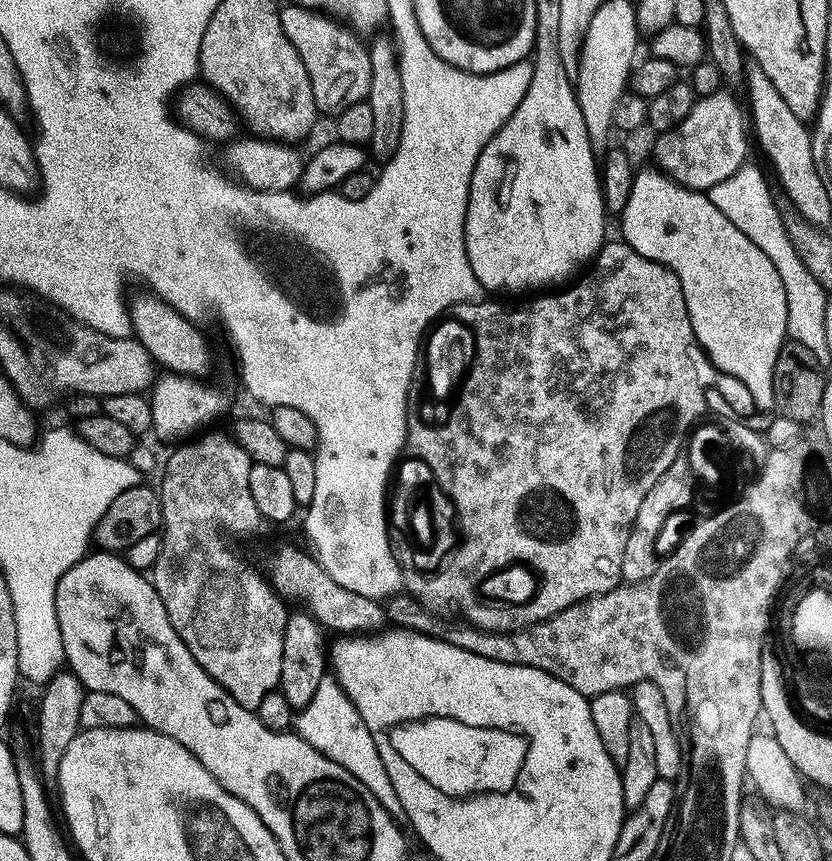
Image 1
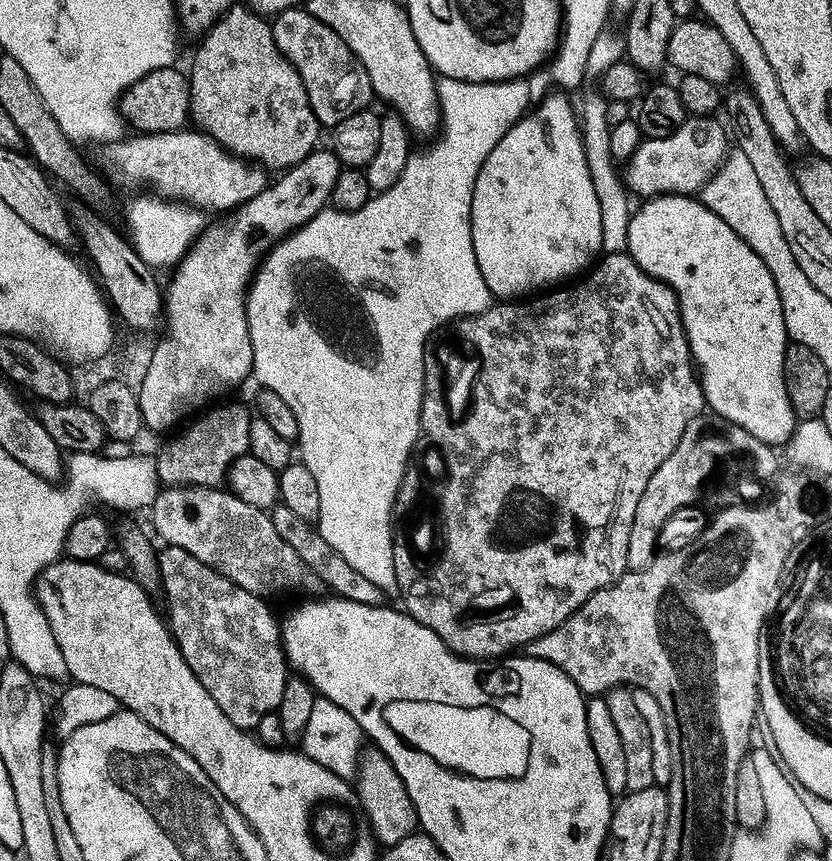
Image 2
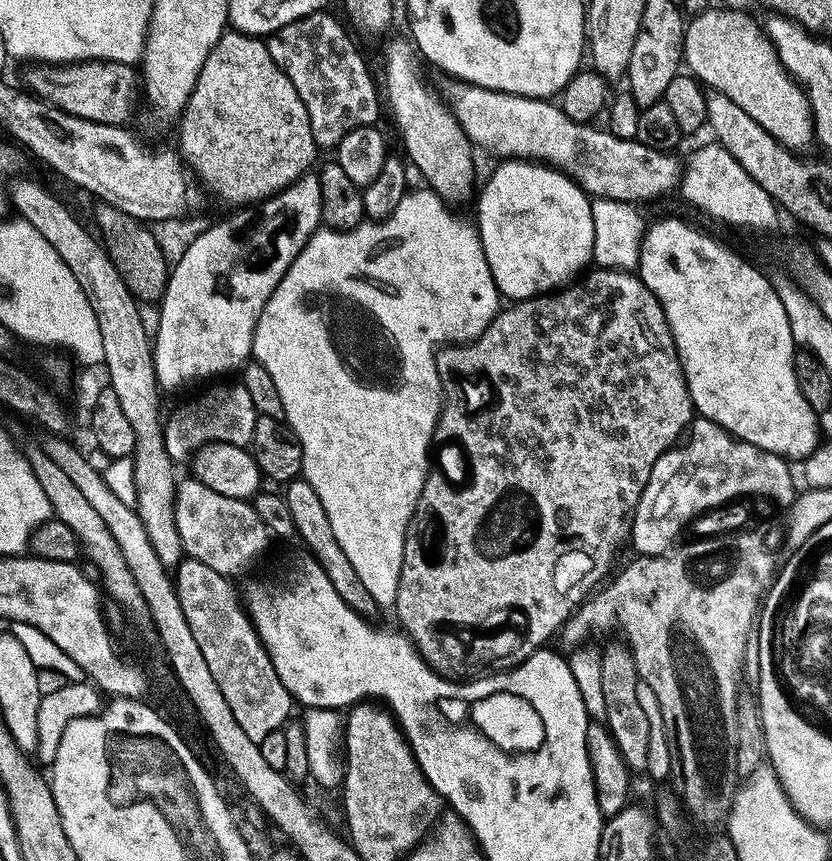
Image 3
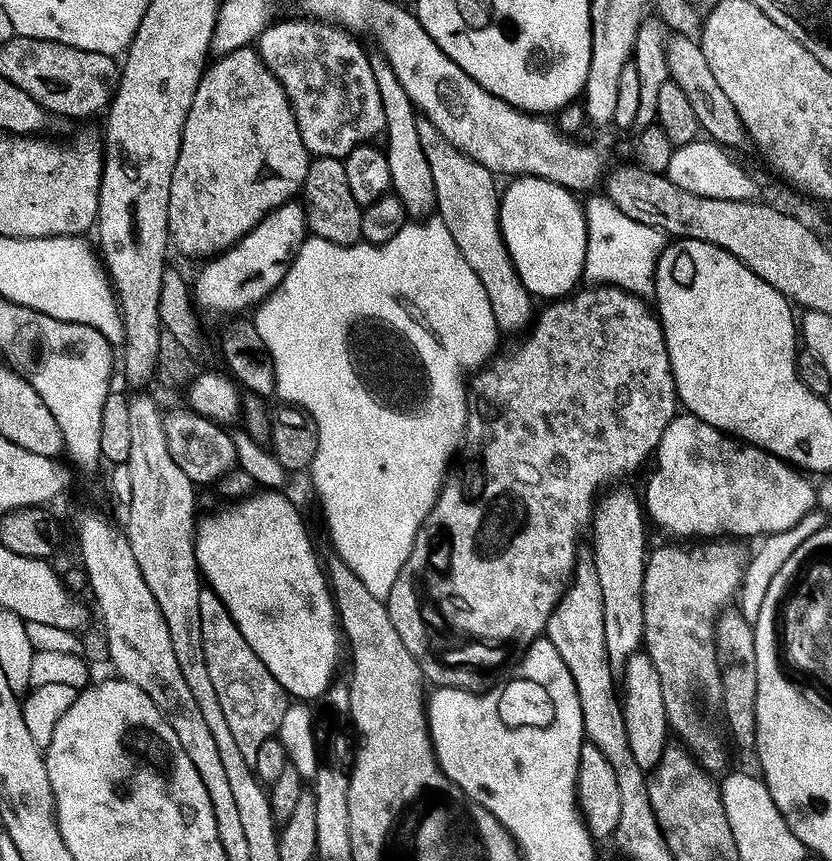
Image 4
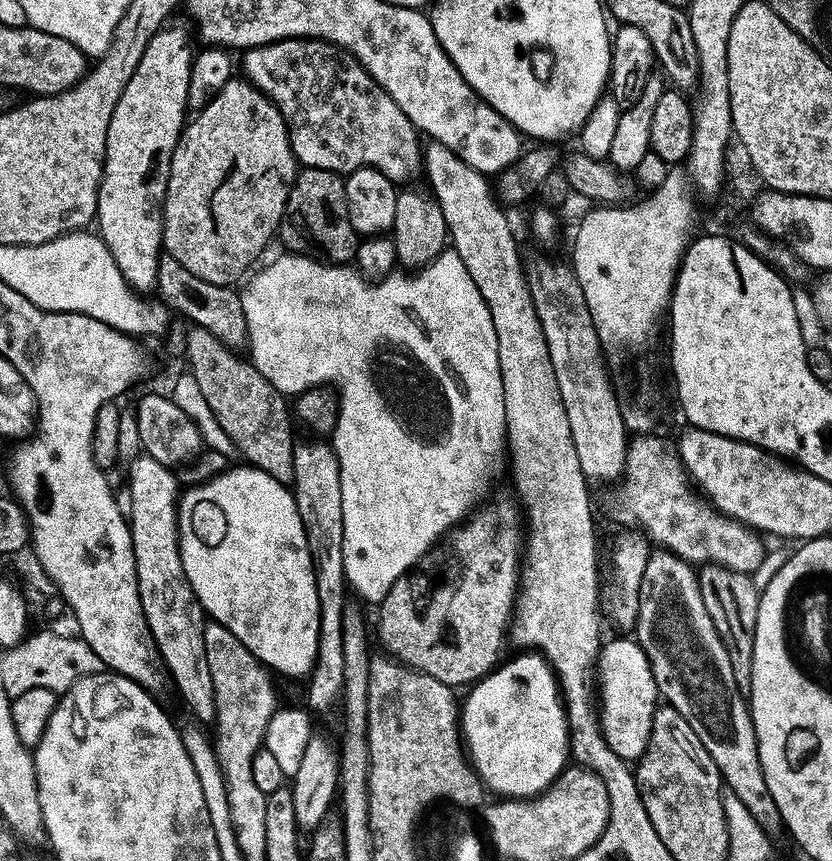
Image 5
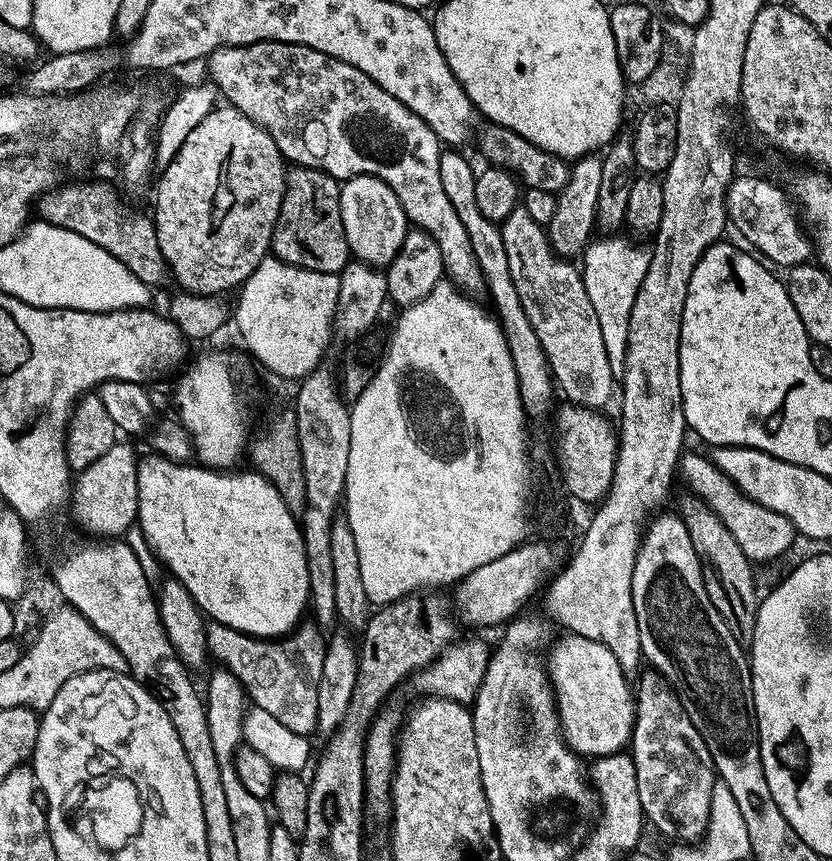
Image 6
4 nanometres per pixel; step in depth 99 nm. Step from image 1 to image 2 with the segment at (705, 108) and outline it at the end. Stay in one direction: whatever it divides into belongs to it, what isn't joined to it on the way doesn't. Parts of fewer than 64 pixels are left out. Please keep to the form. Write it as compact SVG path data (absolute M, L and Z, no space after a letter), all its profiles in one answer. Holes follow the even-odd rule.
M694 116L685 119L674 134L653 140L641 139L638 150L626 161L626 188L629 193L637 192L640 198L654 196L692 196L720 171L730 151L730 136L711 116Z

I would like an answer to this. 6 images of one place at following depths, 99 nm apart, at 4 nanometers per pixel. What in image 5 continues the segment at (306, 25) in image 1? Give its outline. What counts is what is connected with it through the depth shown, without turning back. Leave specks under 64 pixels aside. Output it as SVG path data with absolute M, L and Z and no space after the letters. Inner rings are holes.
M275 40L261 48L250 48L243 53L244 72L248 83L264 93L288 123L288 137L297 161L306 168L325 168L347 174L359 168L373 168L393 182L401 182L422 164L421 133L402 114L398 102L372 80L372 75L357 60L325 40Z

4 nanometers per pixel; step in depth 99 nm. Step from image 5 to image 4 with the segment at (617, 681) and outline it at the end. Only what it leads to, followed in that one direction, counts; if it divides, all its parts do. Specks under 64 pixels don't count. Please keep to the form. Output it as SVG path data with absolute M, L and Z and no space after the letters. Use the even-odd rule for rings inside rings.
M639 652L631 656L624 665L622 673L624 690L622 686L622 707L625 726L627 728L627 740L634 752L634 758L644 773L651 773L658 766L662 758L666 741L664 735L669 735L668 719L665 714L665 702L662 699L661 679L650 662L647 653Z

